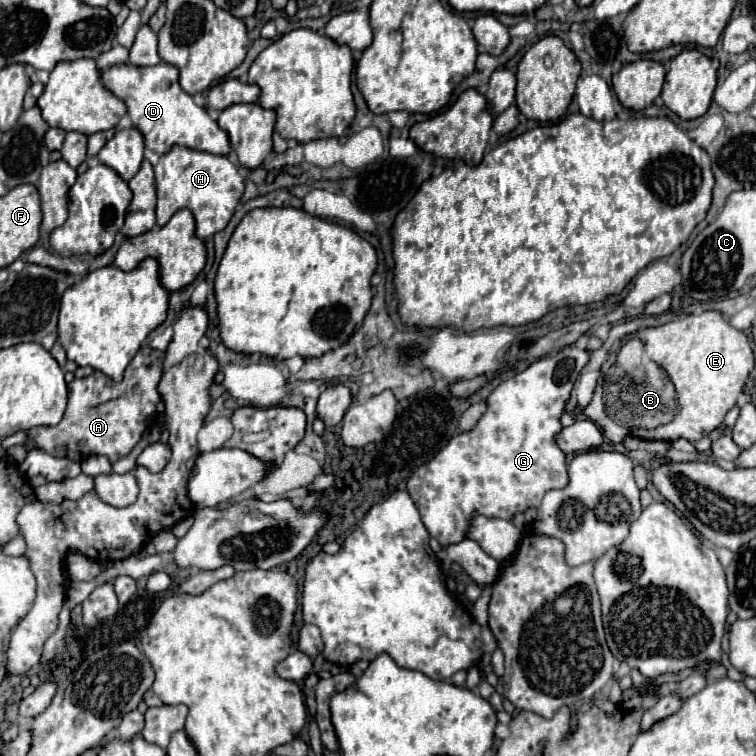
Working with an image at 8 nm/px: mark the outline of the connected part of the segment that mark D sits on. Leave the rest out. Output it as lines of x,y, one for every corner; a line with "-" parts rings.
131,64
111,66
101,74
101,80
107,90
111,90
117,98
127,104
127,114
133,120
133,126
143,134
145,146
155,154
165,154
173,146
187,146
193,150
203,150
219,156
231,154
229,134
217,126
215,120
209,118
207,110
197,106
193,98
181,90
177,84
179,72
171,64
157,64
147,68
137,68

